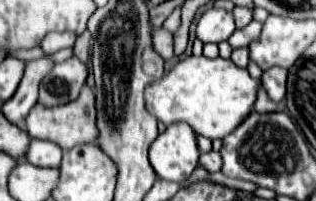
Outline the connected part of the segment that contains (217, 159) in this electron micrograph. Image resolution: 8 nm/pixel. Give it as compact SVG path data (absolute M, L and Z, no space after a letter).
M207 152L207 154L201 154L201 166L205 166L209 172L219 172L221 170L221 154L219 152Z

